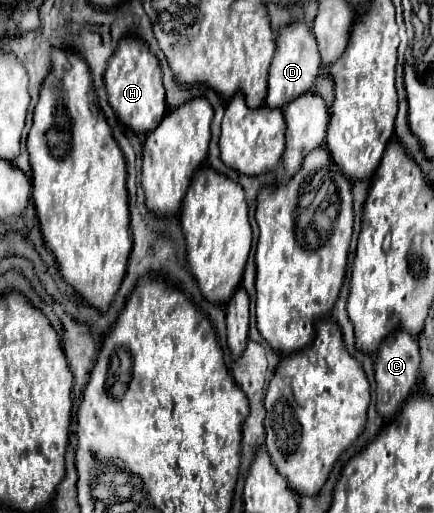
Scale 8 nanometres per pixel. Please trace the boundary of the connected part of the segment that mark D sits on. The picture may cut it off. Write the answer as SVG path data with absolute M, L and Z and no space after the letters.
M294 23L284 27L276 39L276 53L274 53L270 77L268 77L266 105L270 109L282 109L296 97L312 91L314 79L318 77L318 69L320 69L320 51L318 51L316 37L308 29L308 25Z

